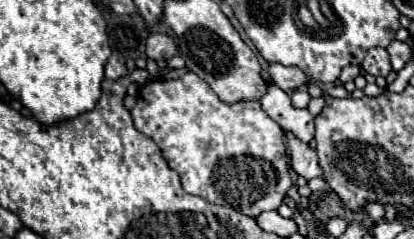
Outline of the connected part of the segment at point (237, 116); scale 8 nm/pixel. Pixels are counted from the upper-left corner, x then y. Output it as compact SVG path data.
M193 72L175 80L153 78L139 88L137 104L131 110L135 128L149 136L163 152L169 168L173 168L183 184L183 190L201 196L213 204L229 206L245 216L257 218L263 210L277 210L291 188L289 164L283 146L281 126L263 110L259 100L245 100L235 104L221 102L211 86Z

